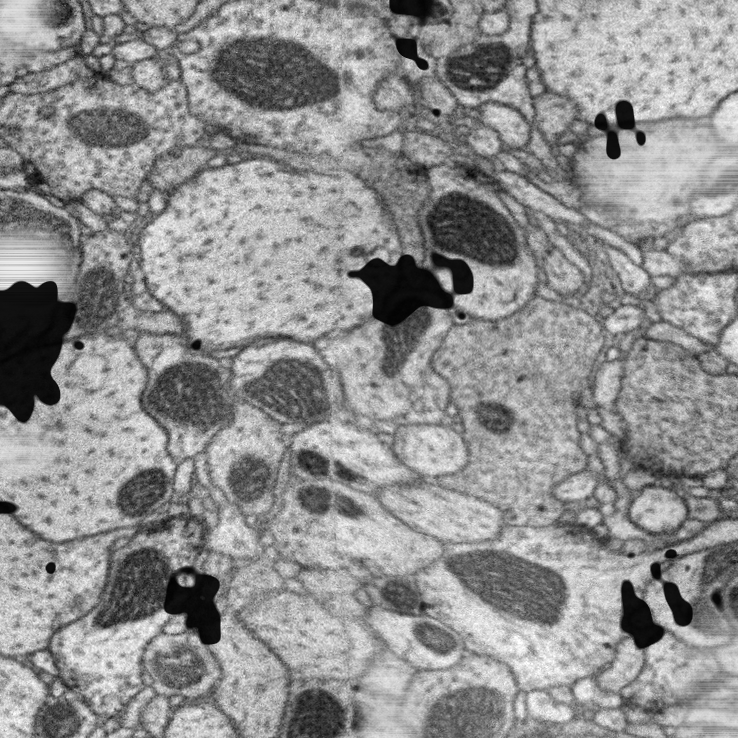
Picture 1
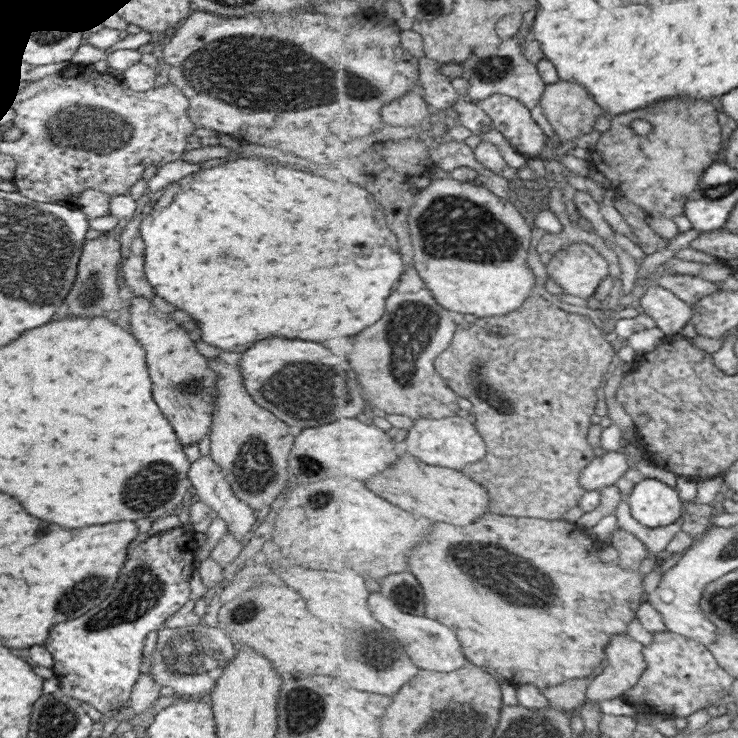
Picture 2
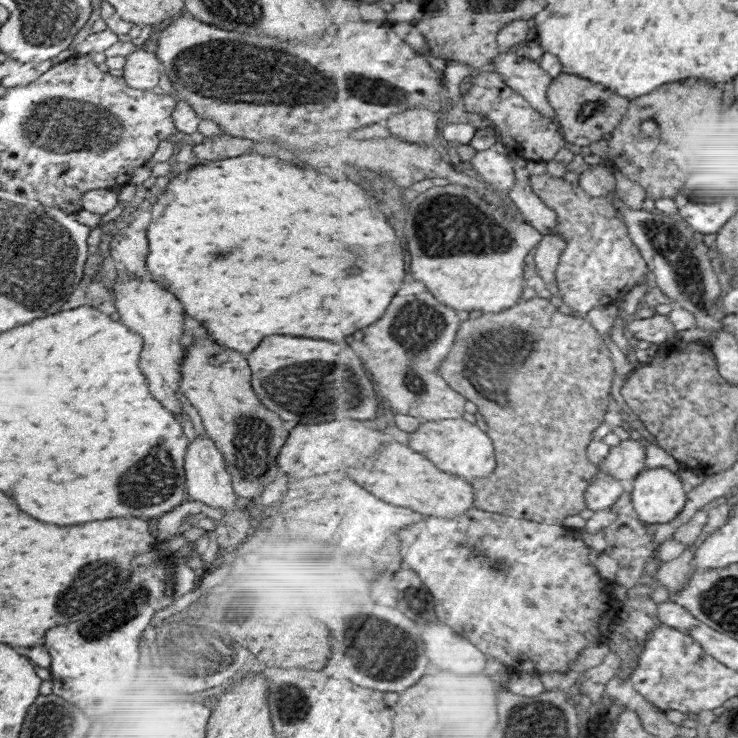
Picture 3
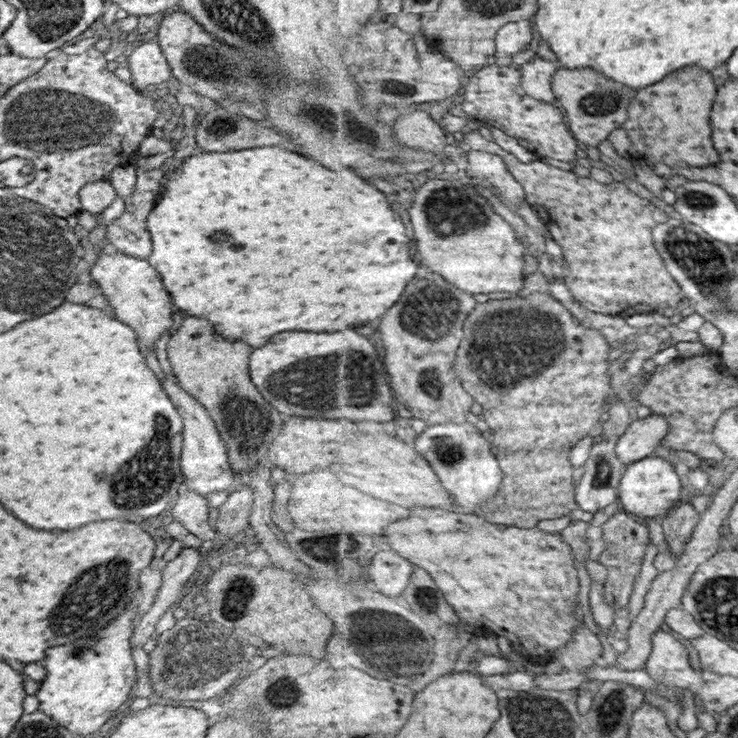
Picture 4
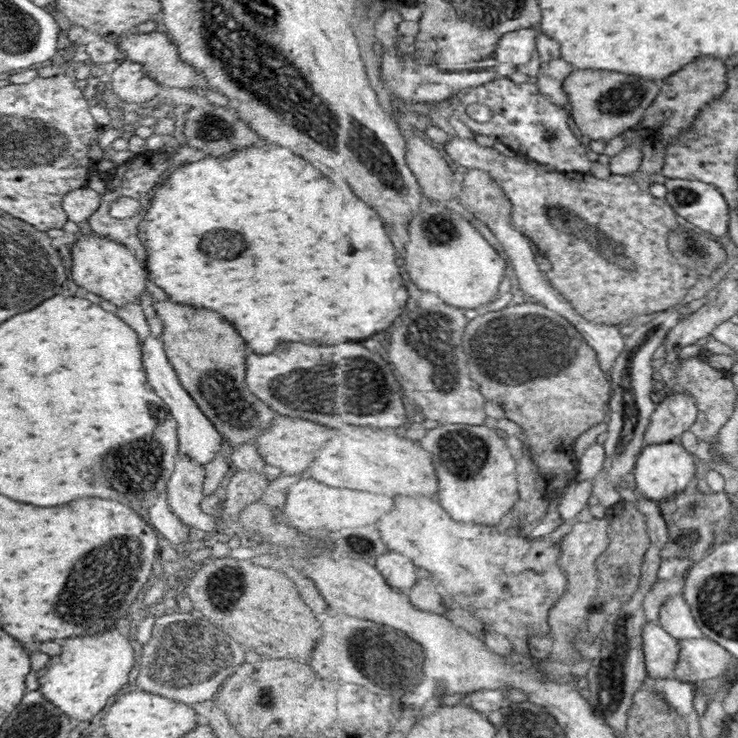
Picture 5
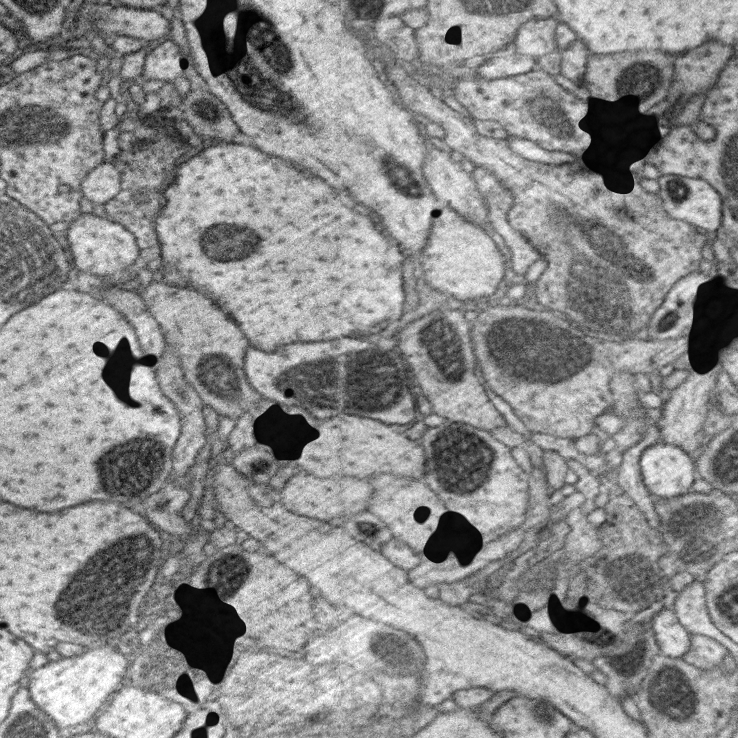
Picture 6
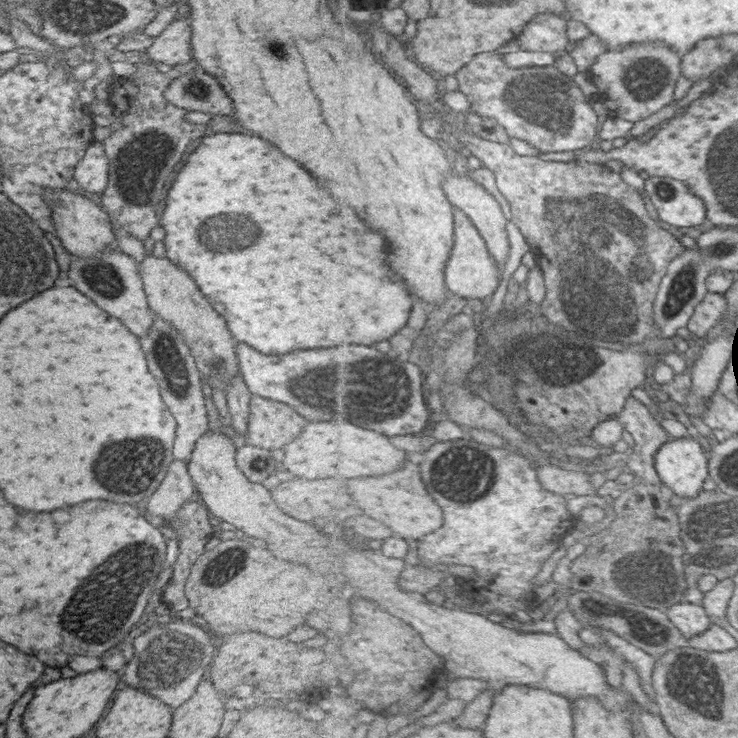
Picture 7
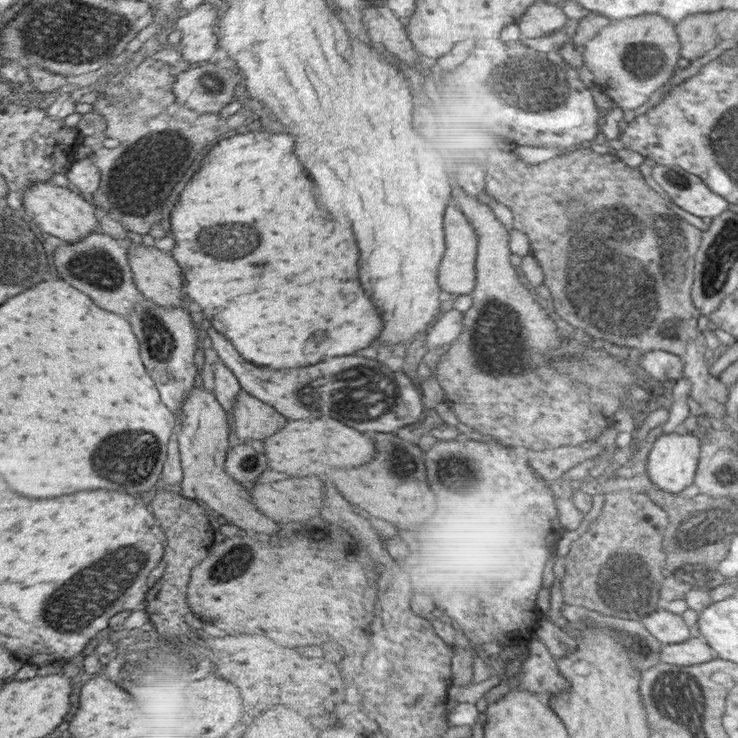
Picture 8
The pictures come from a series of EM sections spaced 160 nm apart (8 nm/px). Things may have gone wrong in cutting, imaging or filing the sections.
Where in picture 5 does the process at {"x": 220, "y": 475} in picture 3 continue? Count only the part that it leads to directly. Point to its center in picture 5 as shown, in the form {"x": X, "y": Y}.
{"x": 197, "y": 439}

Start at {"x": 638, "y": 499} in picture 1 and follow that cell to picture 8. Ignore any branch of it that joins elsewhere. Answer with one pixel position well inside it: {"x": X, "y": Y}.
{"x": 673, "y": 462}

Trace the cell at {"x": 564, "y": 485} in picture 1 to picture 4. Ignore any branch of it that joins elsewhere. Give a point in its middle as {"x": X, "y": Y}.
{"x": 642, "y": 440}

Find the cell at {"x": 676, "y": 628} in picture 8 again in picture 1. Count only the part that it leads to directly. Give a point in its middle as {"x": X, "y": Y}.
{"x": 673, "y": 674}

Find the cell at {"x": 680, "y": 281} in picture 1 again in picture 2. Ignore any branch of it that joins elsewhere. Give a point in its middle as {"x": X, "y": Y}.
{"x": 720, "y": 313}

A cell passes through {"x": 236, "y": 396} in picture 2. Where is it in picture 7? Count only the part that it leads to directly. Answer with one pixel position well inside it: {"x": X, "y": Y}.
{"x": 172, "y": 295}

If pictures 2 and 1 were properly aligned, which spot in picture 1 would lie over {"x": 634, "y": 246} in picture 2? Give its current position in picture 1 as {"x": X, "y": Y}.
{"x": 625, "y": 242}

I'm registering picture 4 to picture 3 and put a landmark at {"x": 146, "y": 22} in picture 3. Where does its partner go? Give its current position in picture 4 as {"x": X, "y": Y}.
{"x": 149, "y": 16}

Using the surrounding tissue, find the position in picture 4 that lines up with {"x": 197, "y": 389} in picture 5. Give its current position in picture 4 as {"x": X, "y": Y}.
{"x": 200, "y": 388}

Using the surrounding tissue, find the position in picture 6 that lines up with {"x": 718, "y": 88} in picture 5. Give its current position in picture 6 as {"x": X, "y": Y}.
{"x": 721, "y": 83}

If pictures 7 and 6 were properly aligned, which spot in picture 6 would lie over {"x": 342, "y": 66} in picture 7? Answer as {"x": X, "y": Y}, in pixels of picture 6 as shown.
{"x": 338, "y": 75}

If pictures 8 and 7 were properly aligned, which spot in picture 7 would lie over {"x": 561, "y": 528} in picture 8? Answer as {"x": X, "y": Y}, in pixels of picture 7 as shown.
{"x": 576, "y": 524}

